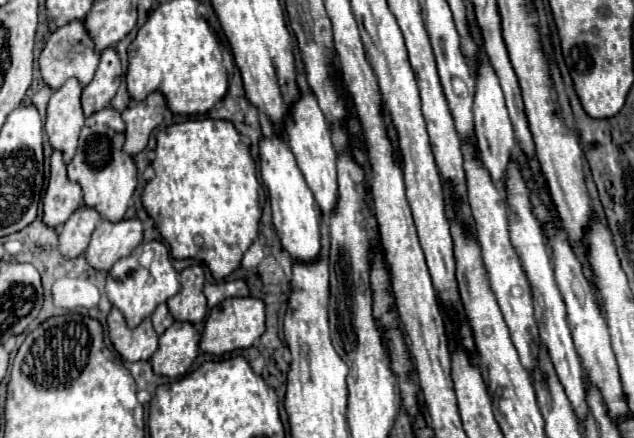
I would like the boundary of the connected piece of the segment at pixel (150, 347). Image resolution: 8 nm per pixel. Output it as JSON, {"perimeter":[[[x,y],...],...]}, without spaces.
{"perimeter":[[[112,308],[106,318],[106,324],[110,342],[124,360],[128,362],[148,360],[156,352],[158,334],[154,332],[150,318],[142,320],[136,328],[128,328],[122,312],[118,308]]]}

